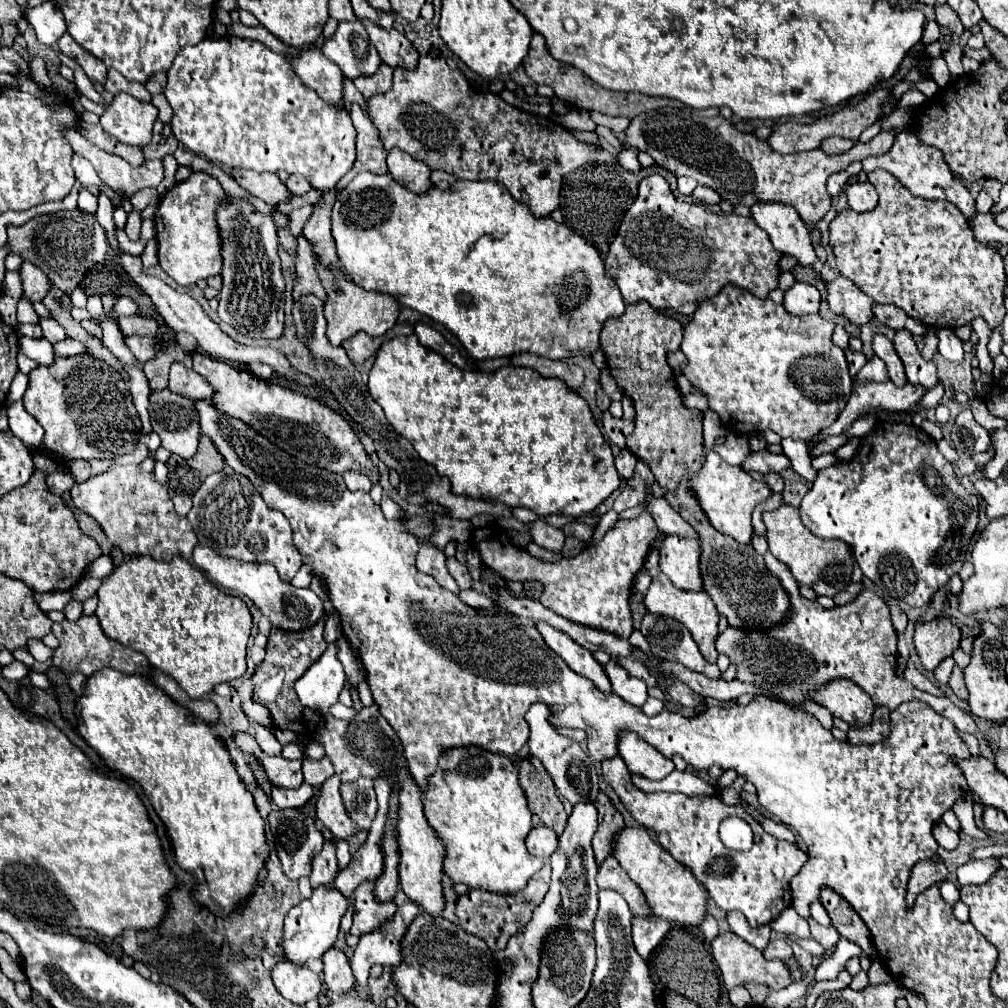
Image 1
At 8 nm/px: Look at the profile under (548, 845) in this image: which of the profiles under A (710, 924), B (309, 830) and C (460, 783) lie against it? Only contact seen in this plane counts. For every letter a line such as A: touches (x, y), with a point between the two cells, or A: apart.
A: apart
B: apart
C: touches (529, 851)

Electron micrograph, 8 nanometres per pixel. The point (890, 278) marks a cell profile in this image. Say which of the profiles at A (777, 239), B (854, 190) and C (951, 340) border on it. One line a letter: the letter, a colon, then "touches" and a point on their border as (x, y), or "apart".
A: apart
B: touches (875, 204)
C: touches (944, 326)

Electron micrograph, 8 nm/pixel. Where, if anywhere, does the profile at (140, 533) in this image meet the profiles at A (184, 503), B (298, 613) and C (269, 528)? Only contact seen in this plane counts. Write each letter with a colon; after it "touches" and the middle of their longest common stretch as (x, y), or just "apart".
A: touches (174, 508)
B: touches (192, 552)
C: touches (192, 529)

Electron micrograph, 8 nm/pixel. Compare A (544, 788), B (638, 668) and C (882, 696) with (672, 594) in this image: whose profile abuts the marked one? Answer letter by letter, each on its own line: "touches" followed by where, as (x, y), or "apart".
A: apart
B: apart
C: touches (714, 645)

